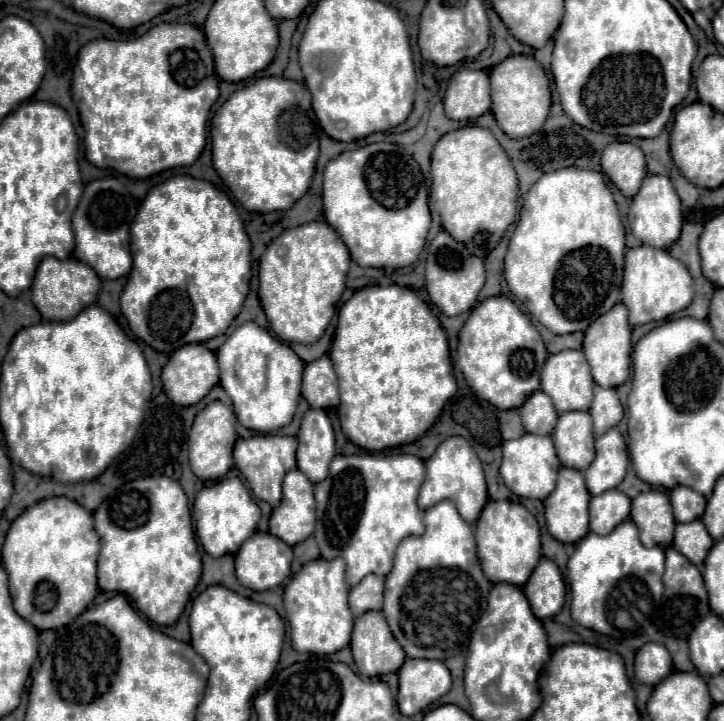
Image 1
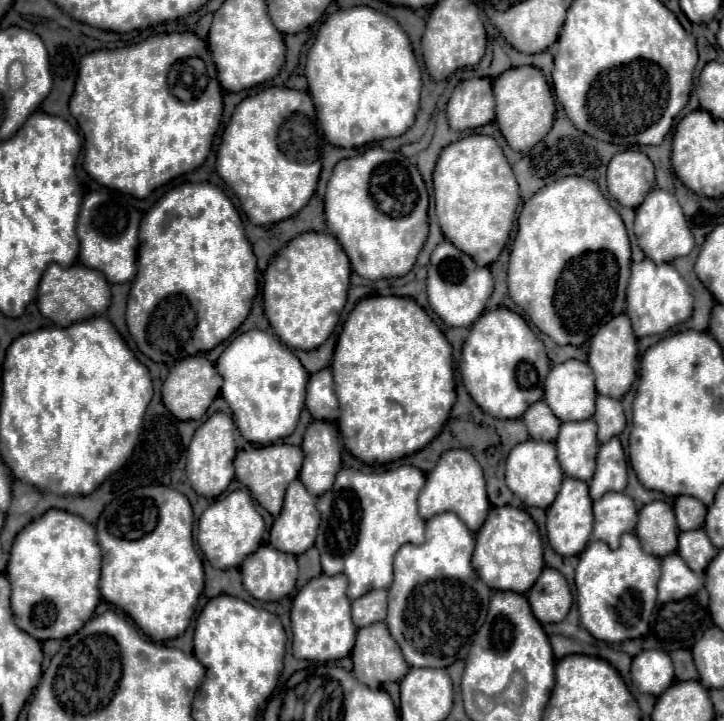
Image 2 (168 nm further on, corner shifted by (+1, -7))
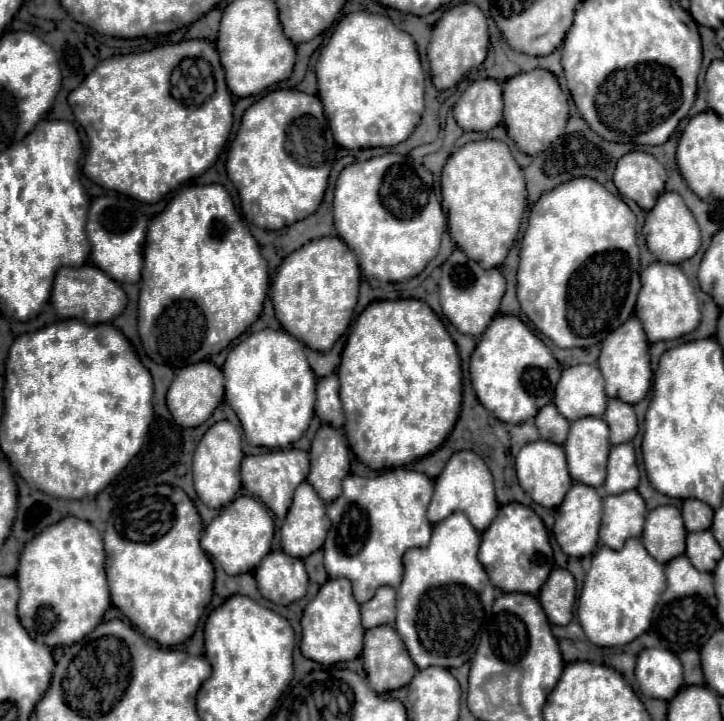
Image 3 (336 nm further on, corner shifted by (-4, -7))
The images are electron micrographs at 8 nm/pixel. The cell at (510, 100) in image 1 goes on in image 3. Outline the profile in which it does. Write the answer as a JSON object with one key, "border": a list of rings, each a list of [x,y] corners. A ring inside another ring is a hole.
{"border":[[[537,68],[509,78],[503,84],[503,100],[503,122],[507,126],[507,134],[513,138],[513,142],[523,154],[535,156],[547,150],[561,136],[561,130],[565,130],[565,122],[569,118],[569,102],[557,78],[549,70]]]}

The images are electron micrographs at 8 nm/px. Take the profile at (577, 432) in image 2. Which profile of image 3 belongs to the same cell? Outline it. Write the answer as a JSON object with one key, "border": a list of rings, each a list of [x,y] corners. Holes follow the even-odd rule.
{"border":[[[579,418],[571,422],[563,448],[573,482],[585,482],[585,486],[593,488],[603,486],[611,444],[609,426],[601,418]]]}

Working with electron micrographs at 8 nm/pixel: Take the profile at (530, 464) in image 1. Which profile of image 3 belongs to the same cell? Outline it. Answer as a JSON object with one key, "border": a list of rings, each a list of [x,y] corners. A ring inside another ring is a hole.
{"border":[[[537,440],[537,442],[525,444],[521,448],[521,452],[517,454],[515,468],[517,468],[517,480],[519,480],[521,488],[537,504],[541,504],[545,508],[557,508],[563,502],[569,486],[573,484],[573,480],[571,480],[571,476],[567,472],[567,466],[565,466],[565,450],[563,450],[563,446],[553,444],[553,442]]]}

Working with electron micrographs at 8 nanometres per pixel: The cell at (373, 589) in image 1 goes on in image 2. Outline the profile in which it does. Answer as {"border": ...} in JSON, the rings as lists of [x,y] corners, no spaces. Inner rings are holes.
{"border":[[[370,590],[352,600],[352,620],[358,628],[382,622],[386,618],[386,590]]]}

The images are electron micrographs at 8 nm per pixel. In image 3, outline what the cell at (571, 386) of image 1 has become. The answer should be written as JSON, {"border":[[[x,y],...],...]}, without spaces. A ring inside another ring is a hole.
{"border":[[[597,364],[565,368],[557,382],[553,404],[569,422],[585,416],[603,416],[607,394]]]}

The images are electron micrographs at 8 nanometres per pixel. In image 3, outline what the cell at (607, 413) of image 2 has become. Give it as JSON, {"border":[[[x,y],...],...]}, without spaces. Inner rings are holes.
{"border":[[[609,398],[603,418],[609,424],[609,430],[611,430],[611,438],[609,440],[611,440],[613,446],[633,440],[637,430],[639,430],[633,406],[625,404],[625,402],[617,400],[617,398]]]}

